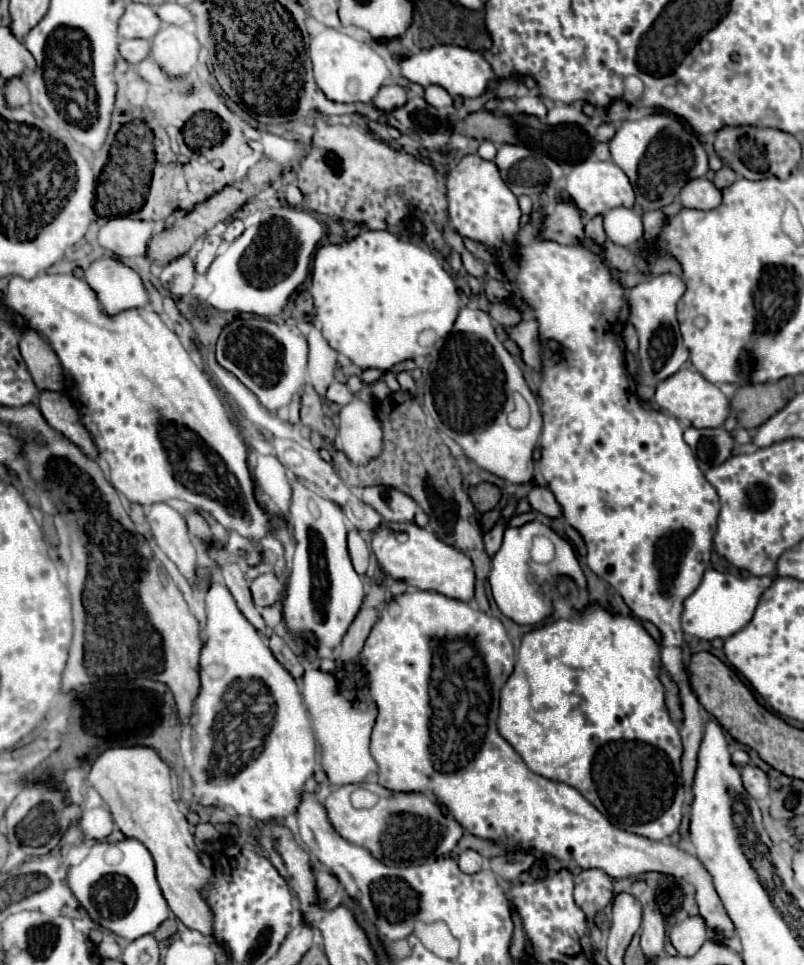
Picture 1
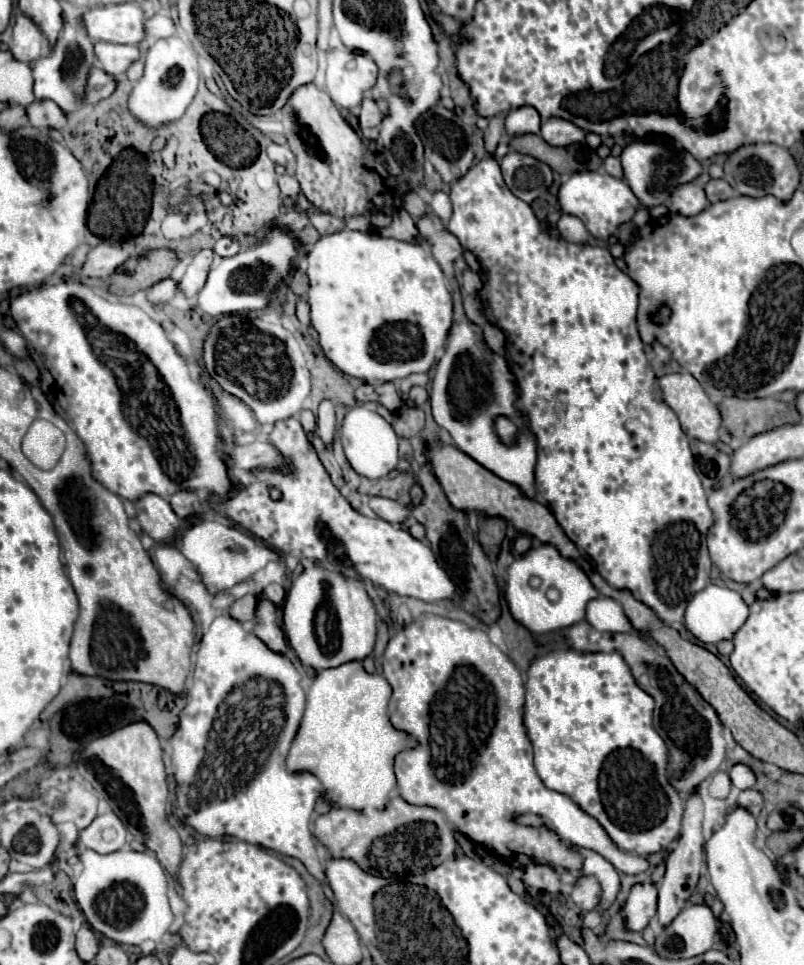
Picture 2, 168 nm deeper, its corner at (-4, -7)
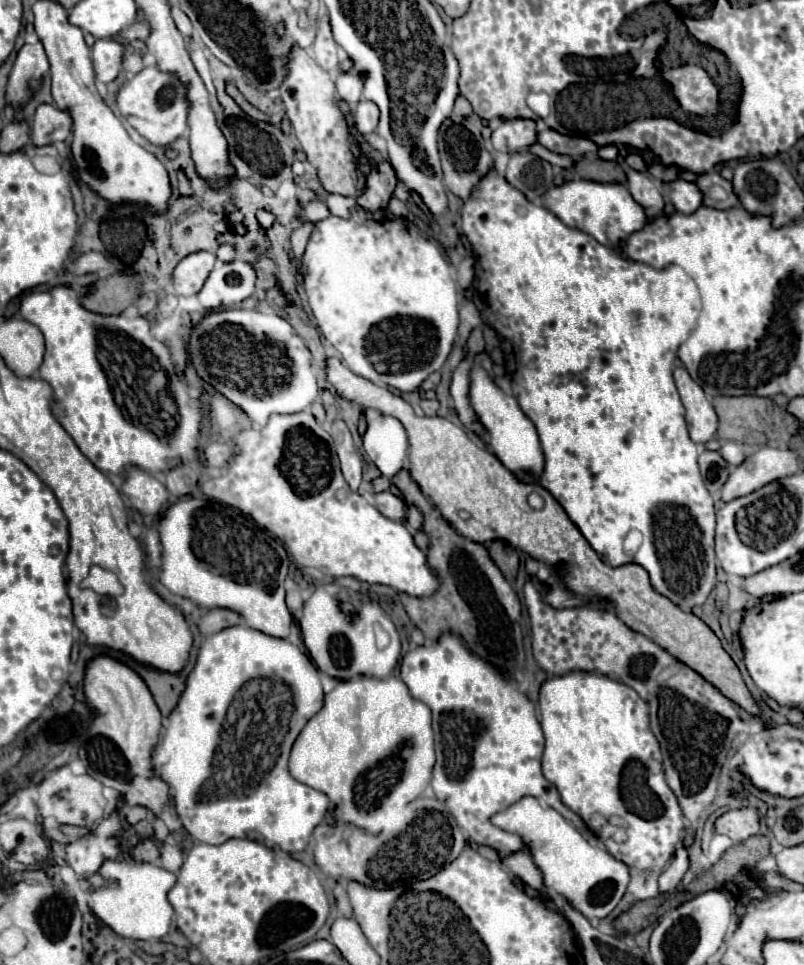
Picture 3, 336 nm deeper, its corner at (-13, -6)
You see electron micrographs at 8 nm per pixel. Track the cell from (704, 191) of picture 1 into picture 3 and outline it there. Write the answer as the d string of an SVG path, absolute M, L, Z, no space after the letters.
M676 179L668 183L668 189L670 189L670 201L680 213L694 213L702 205L702 193L696 183Z

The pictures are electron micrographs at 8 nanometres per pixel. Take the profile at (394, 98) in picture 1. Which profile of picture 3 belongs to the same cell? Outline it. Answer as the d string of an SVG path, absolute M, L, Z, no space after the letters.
M362 101L354 113L354 125L362 135L372 133L378 127L380 121L380 111L376 107L376 103L372 101Z

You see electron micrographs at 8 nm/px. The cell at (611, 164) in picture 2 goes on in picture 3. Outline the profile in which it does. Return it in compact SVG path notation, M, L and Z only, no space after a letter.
M626 169L626 183L628 183L628 189L634 195L634 199L638 199L638 203L642 203L642 207L646 207L648 217L662 213L664 199L660 195L660 189L656 187L656 183L650 179L648 173L642 173L636 169Z

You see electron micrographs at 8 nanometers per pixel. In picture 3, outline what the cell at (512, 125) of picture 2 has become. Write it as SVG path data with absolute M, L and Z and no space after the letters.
M506 119L492 133L494 149L500 153L524 151L538 141L536 121L532 119Z

